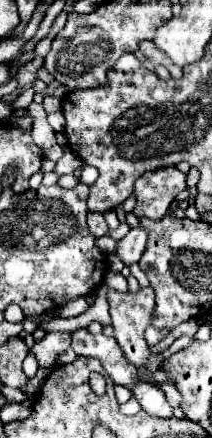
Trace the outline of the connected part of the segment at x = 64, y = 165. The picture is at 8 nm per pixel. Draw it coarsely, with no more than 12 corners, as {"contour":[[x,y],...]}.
{"contour":[[70,150],[56,162],[56,174],[72,174],[82,160]]}

